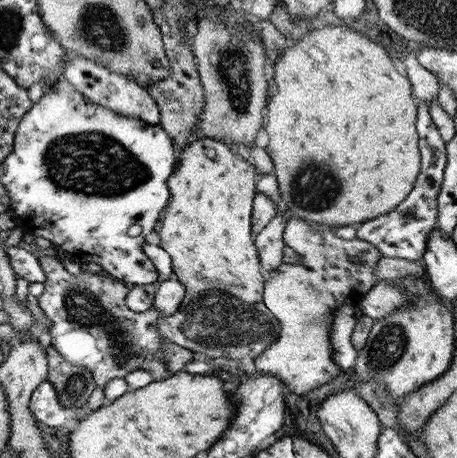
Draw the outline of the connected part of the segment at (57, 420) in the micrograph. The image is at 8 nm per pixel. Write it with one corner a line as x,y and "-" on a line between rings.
46,380
32,390
29,410
34,419
52,429
60,426
71,427
89,412
86,405
78,409
62,407
56,390

